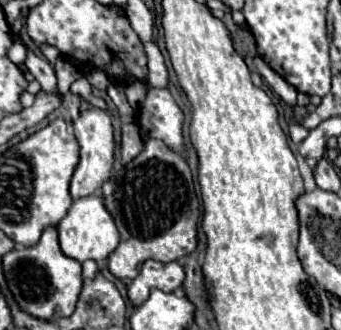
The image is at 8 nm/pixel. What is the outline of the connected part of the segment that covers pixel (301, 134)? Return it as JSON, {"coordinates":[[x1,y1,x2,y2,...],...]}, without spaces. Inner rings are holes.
{"coordinates":[[291,121,291,127,289,127,289,137,291,137,291,141,295,143,295,145,299,145,305,137,309,135,309,131,305,129,305,127,301,127,297,121]]}

